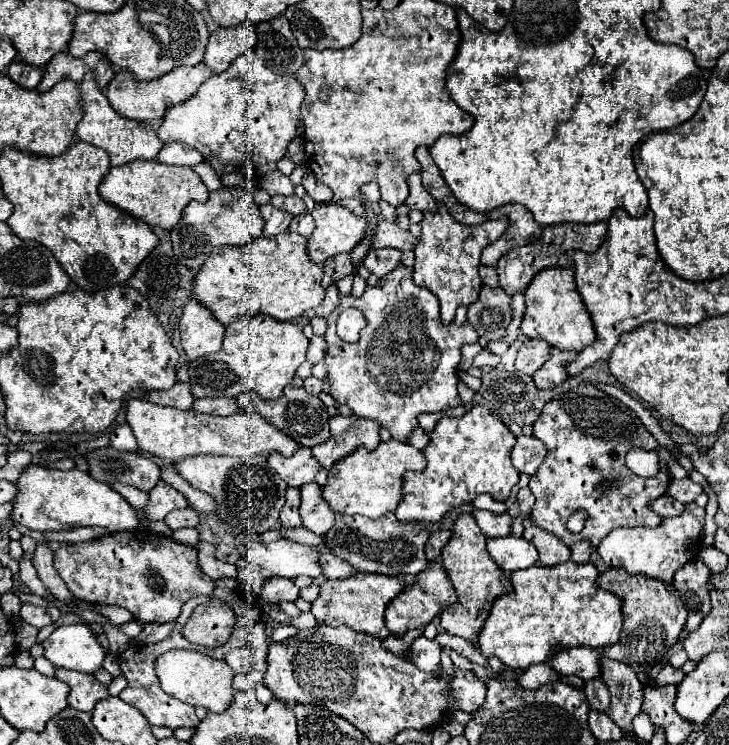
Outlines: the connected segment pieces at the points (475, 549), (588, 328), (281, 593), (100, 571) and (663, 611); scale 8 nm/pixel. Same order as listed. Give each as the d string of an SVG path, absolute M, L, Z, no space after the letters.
M462 513L456 519L454 533L452 533L450 541L446 543L446 549L442 549L442 563L456 589L456 595L458 595L458 601L454 605L448 605L446 609L442 609L442 613L440 613L442 627L450 635L460 635L460 637L472 641L474 645L478 645L476 637L478 637L478 631L480 631L484 619L488 617L492 601L498 595L510 593L512 583L510 583L508 575L504 571L500 571L500 567L486 553L486 535L478 529L478 523L474 521L474 517L470 513Z
M548 267L530 281L524 291L526 309L522 317L522 333L530 339L542 339L554 349L584 349L590 341L596 339L592 319L576 291L574 269L570 267Z
M274 577L268 579L260 591L260 599L268 599L272 603L280 603L280 601L296 601L298 599L300 589L292 583L292 579L284 579L284 577Z
M144 529L144 533L140 531L122 531L122 533L108 533L104 537L98 537L98 539L92 539L92 541L86 541L86 543L64 543L58 551L54 551L54 567L58 571L58 575L62 577L62 581L66 583L66 587L70 589L70 593L76 597L76 599L82 599L82 601L88 601L88 603L100 603L100 605L114 605L114 607L124 607L128 609L130 613L134 613L134 617L142 623L164 623L164 621L172 621L180 615L180 609L182 605L194 597L194 595L208 595L212 593L214 589L214 581L202 573L200 565L198 565L198 557L196 557L196 549L192 547L184 547L180 543L176 543L174 539L170 537L164 537L164 535L156 535L156 533L150 533Z
M608 569L606 573L600 573L598 585L606 591L616 593L624 601L622 605L624 627L620 639L612 645L606 645L604 655L644 673L650 671L656 663L662 663L670 647L678 641L688 617L676 589L670 583L646 575L630 575L622 569Z

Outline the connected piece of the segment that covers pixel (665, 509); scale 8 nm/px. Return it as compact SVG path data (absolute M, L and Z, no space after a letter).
M664 493L664 495L656 497L654 501L650 501L650 509L654 509L654 513L658 513L660 517L674 517L684 511L684 505L678 503L676 499L672 499L668 493Z

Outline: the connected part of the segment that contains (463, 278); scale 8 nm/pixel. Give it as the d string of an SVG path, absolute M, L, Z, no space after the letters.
M444 205L438 207L436 213L424 213L422 219L422 235L414 249L414 283L430 289L440 301L440 317L444 323L452 323L458 305L470 305L478 299L482 279L478 275L480 253L486 245L494 243L506 229L504 221L484 221L482 225L466 227L450 217Z

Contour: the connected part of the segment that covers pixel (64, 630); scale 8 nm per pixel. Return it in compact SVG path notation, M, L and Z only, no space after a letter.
M82 623L62 625L54 629L52 635L42 641L42 647L44 657L54 667L74 669L82 673L98 671L106 659L106 649L98 643L90 627Z

